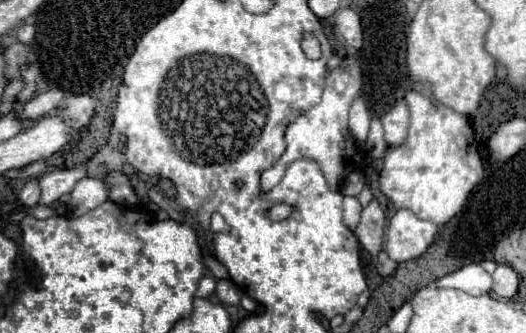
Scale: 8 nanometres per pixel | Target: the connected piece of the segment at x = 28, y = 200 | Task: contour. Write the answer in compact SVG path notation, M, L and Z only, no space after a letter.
M27 180L27 184L19 192L19 200L25 206L35 206L39 202L39 196L41 196L41 188L37 186L37 180Z

